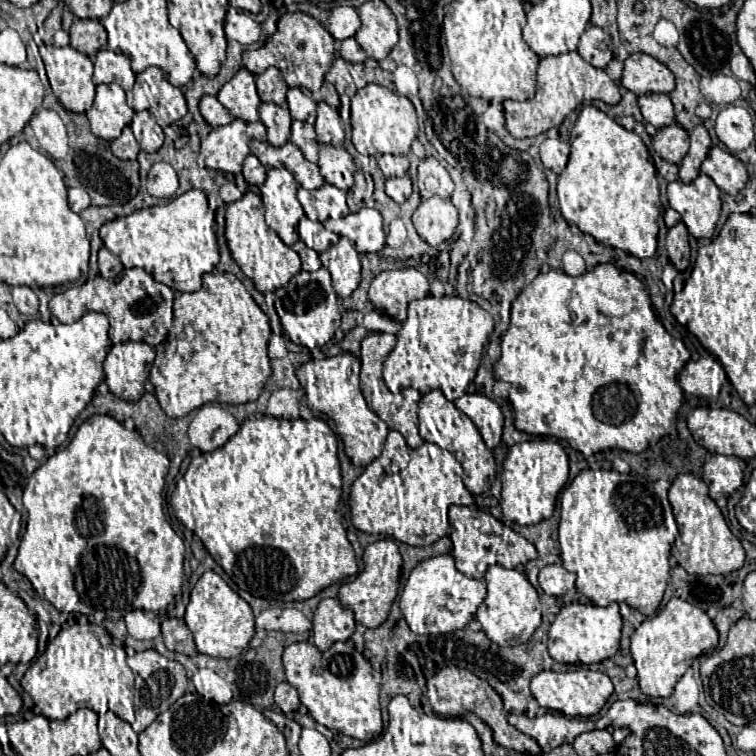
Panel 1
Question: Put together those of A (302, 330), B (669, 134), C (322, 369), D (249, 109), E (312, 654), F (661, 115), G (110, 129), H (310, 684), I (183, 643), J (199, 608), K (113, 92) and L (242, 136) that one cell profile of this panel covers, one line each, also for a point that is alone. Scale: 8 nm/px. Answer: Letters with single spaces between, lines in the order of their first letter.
A
B
C
D
E H
F
G K
I
J
L

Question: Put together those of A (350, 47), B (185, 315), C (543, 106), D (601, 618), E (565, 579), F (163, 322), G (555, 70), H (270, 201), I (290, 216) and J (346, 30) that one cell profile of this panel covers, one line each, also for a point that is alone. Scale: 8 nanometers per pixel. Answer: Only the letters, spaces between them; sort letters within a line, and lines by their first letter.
A
B
C G
D
E
F
H I
J

